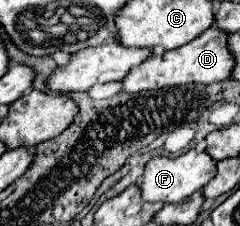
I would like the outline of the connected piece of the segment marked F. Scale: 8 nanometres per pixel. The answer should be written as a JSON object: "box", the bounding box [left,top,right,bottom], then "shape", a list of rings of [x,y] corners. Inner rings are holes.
{"box":[140,148,216,204],"shape":[[[196,148],[188,150],[186,154],[180,154],[176,158],[154,158],[146,164],[144,168],[144,176],[140,178],[140,188],[142,188],[142,196],[148,202],[164,202],[164,204],[172,204],[172,202],[180,202],[188,196],[192,196],[196,190],[202,190],[216,174],[216,162],[212,160],[210,154],[206,152],[198,152]]]}

